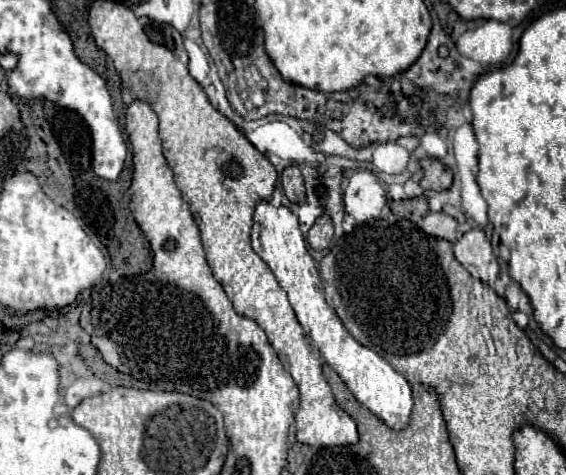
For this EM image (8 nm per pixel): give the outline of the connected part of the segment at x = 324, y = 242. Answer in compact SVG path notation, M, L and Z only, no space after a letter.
M322 216L308 232L308 244L314 250L326 250L330 246L330 240L334 236L334 228L328 216Z

